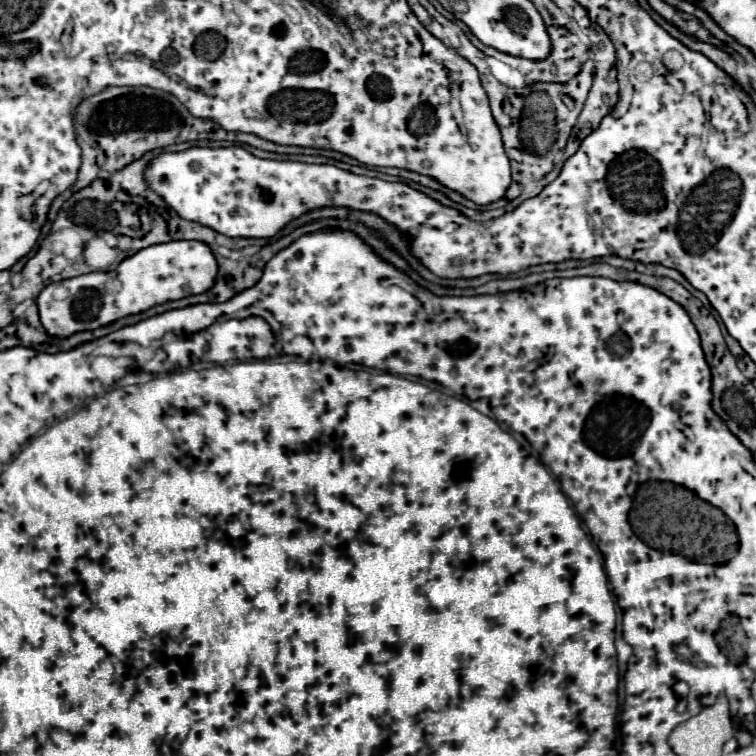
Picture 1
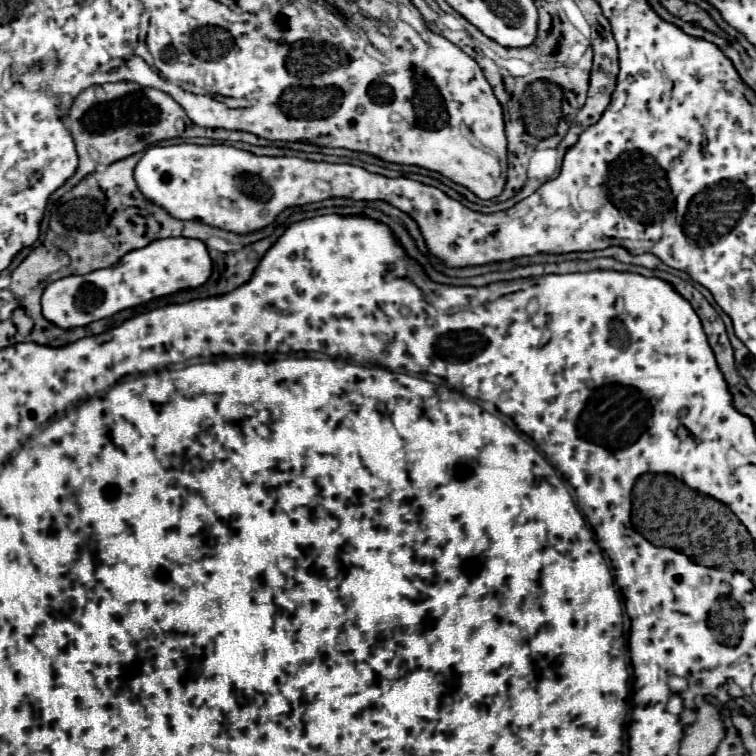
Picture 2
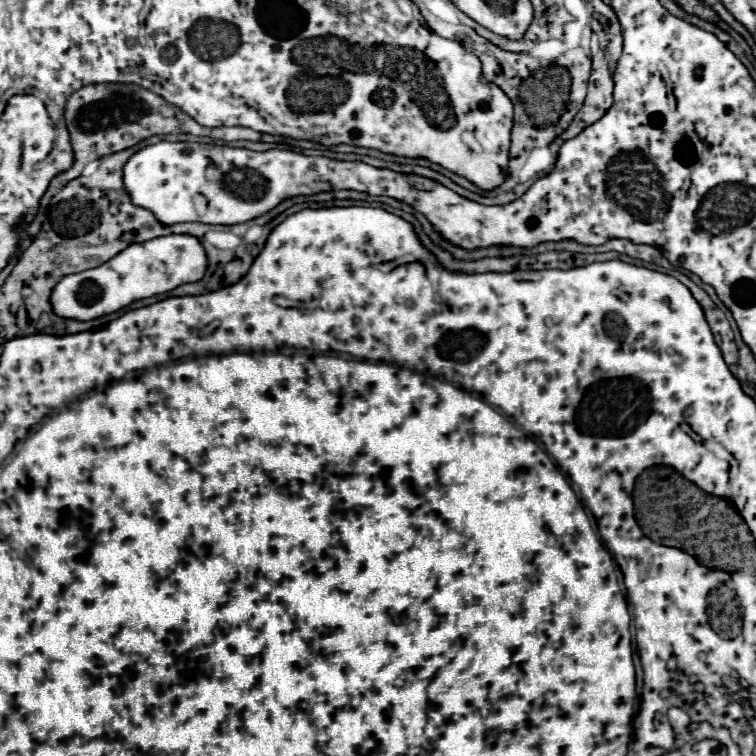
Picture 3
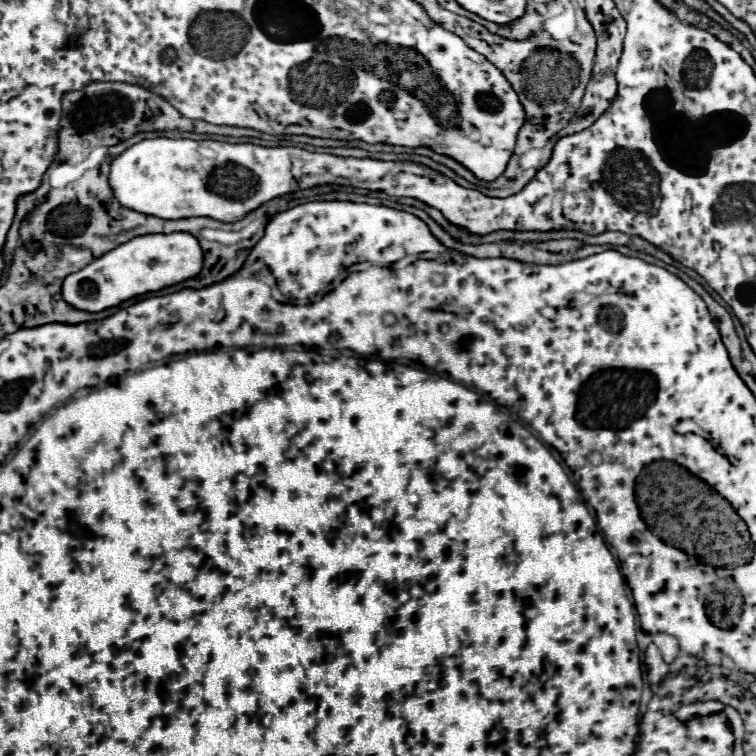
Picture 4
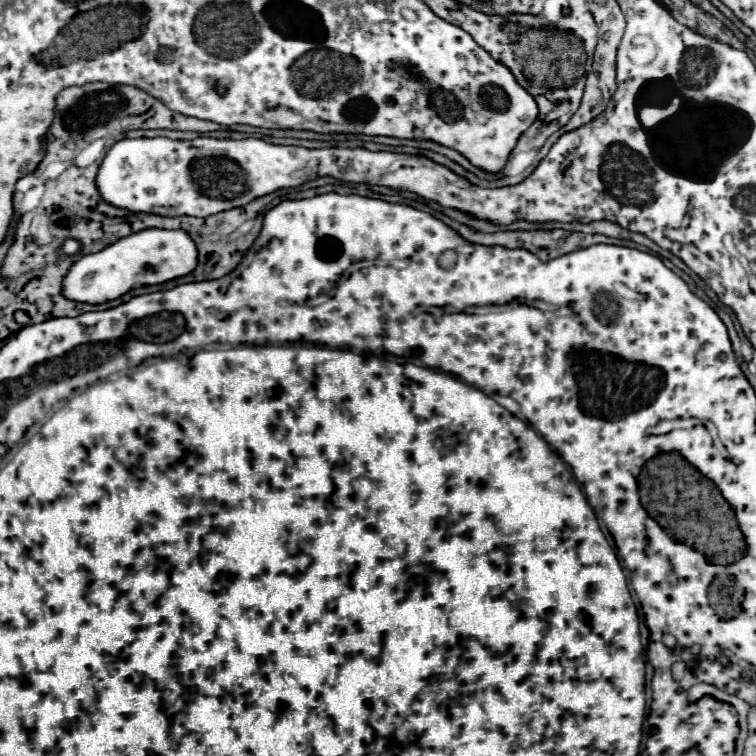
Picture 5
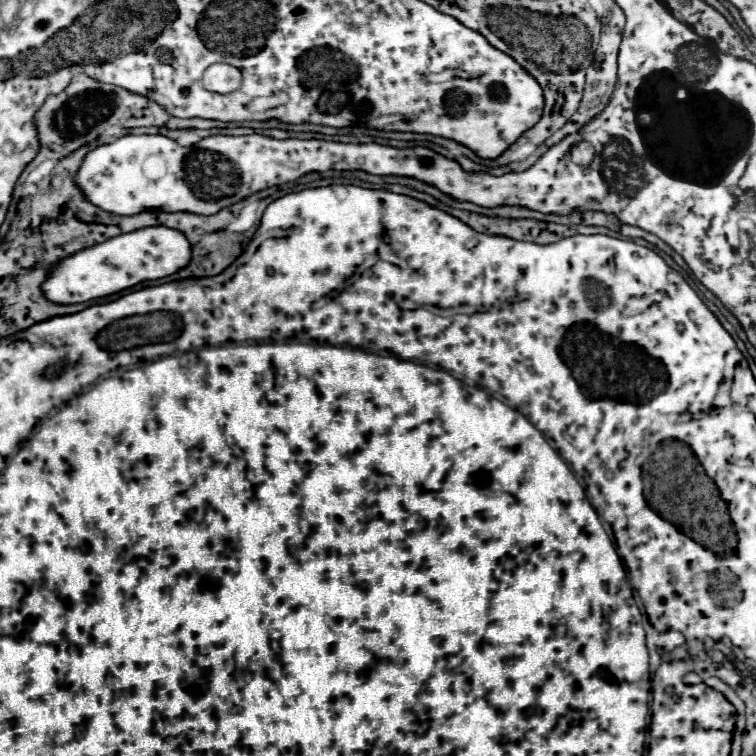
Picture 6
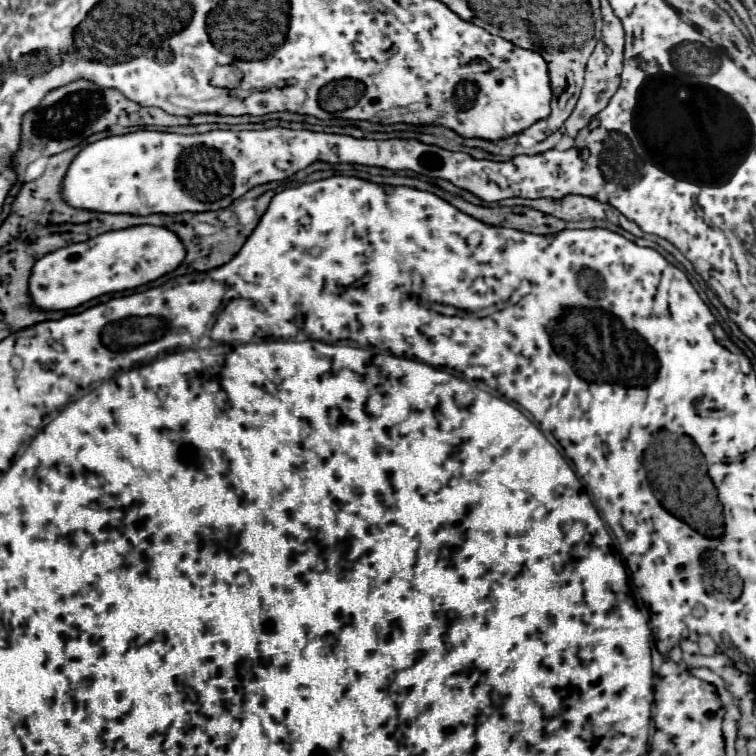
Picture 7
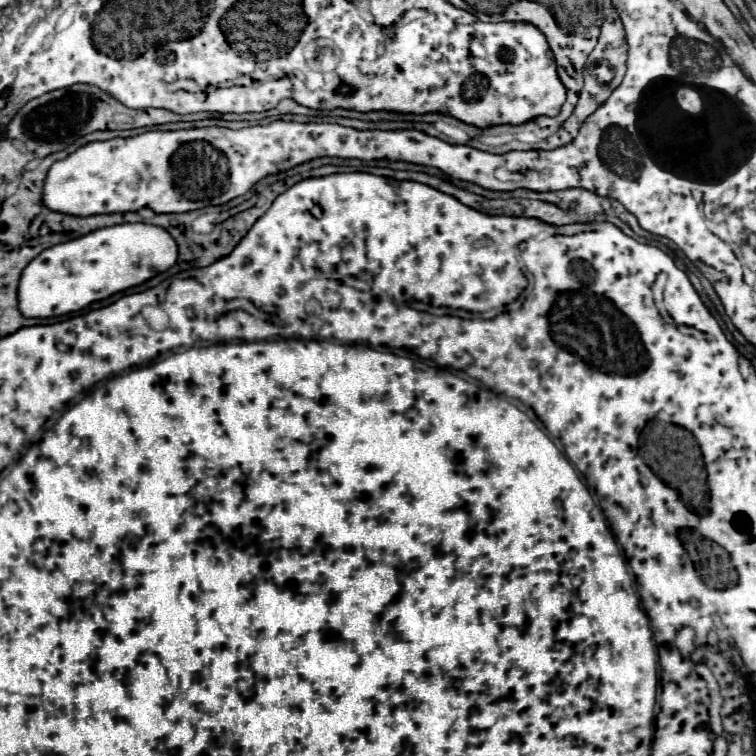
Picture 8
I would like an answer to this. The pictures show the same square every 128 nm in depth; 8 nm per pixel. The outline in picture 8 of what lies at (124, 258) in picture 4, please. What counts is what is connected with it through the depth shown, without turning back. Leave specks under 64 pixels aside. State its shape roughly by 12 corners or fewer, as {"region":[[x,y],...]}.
{"region":[[120,224],[42,250],[26,318],[78,312],[176,264],[160,226]]}

